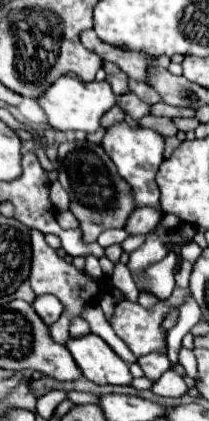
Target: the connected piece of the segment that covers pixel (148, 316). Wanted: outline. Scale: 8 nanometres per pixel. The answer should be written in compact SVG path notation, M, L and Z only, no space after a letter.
M176 287L174 293L166 299L166 301L158 301L152 309L144 309L140 307L138 303L130 303L128 299L120 301L116 305L116 311L114 311L114 317L112 317L112 327L116 331L116 335L128 345L128 349L136 355L136 357L142 357L146 353L152 353L152 351L166 351L166 335L164 331L160 329L160 323L164 319L164 315L168 313L170 307L178 307L182 305L186 299L190 297L190 291L188 289L180 289Z

